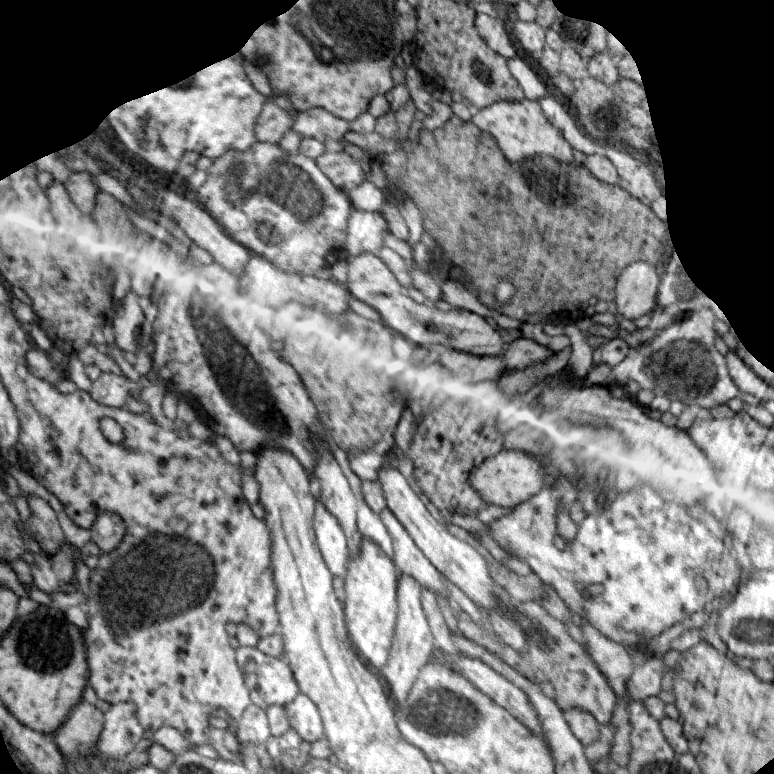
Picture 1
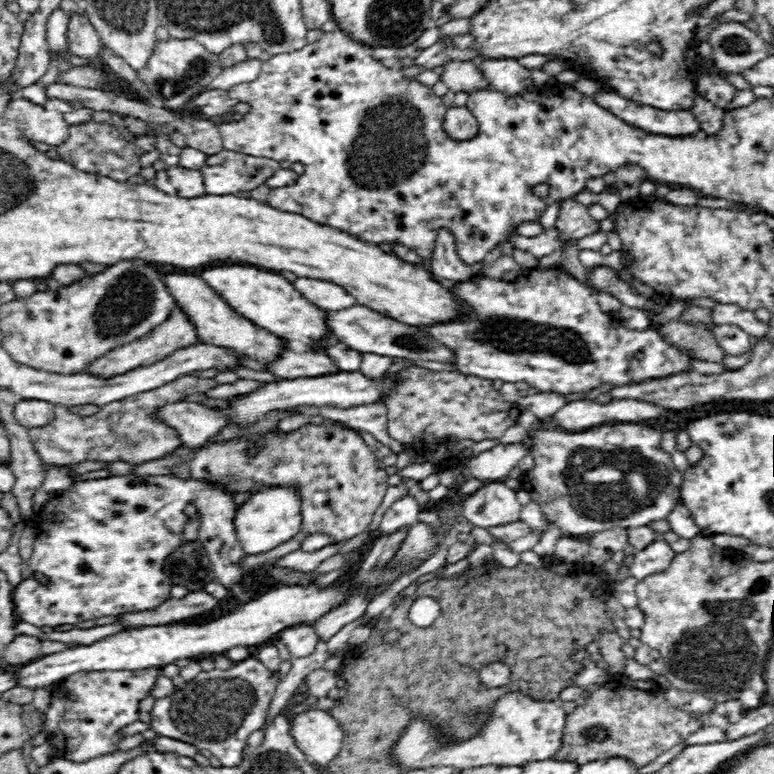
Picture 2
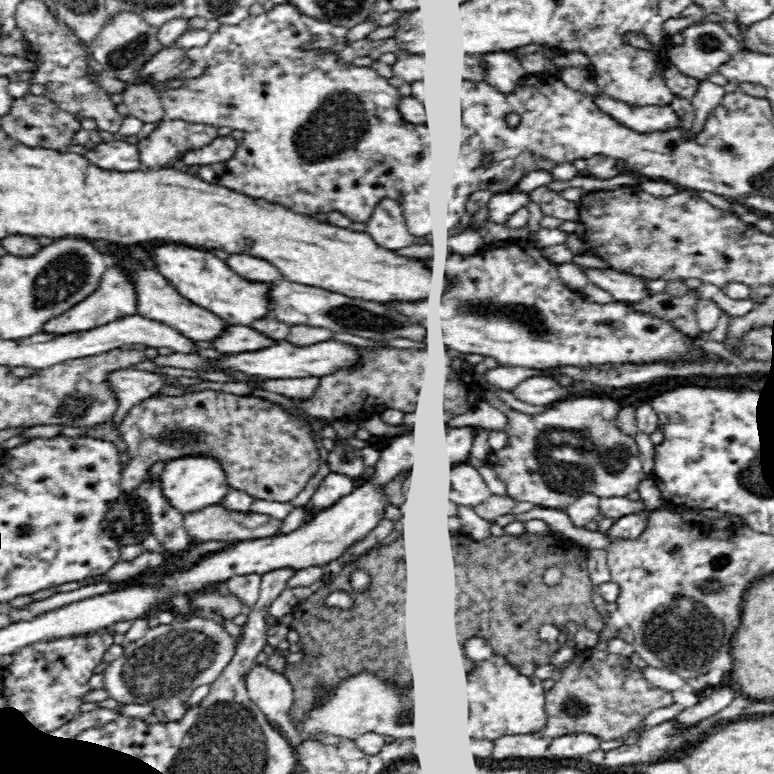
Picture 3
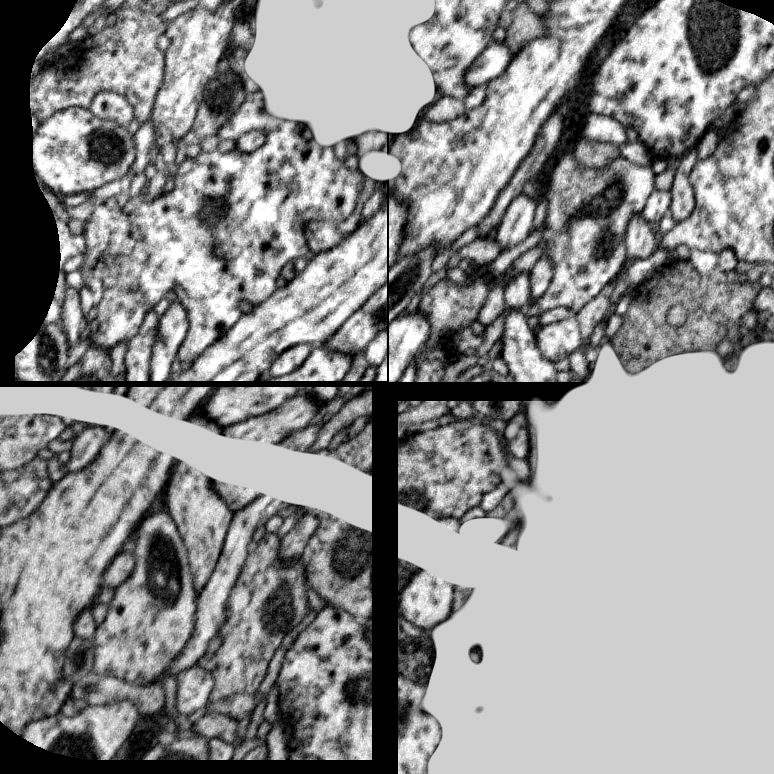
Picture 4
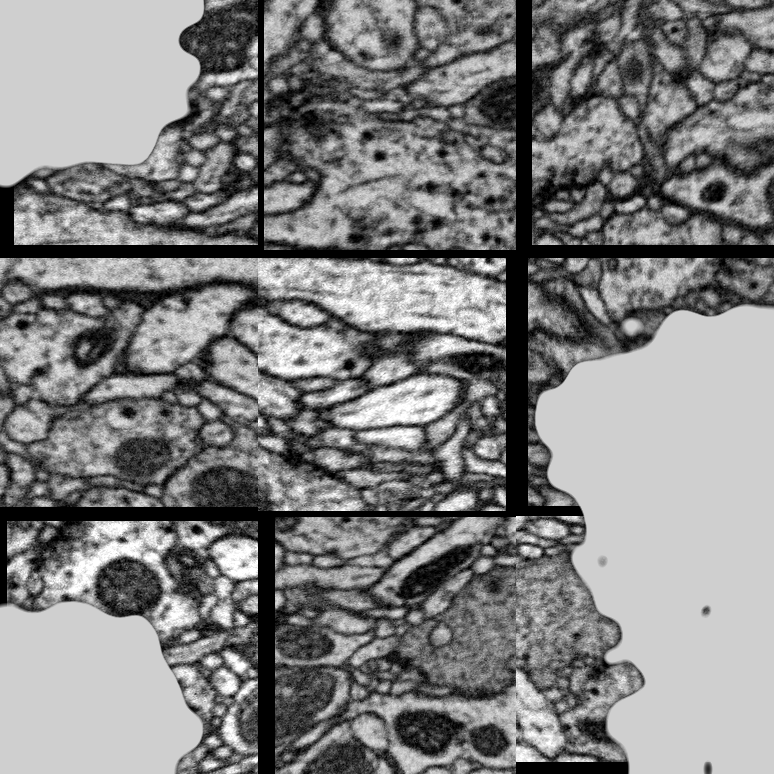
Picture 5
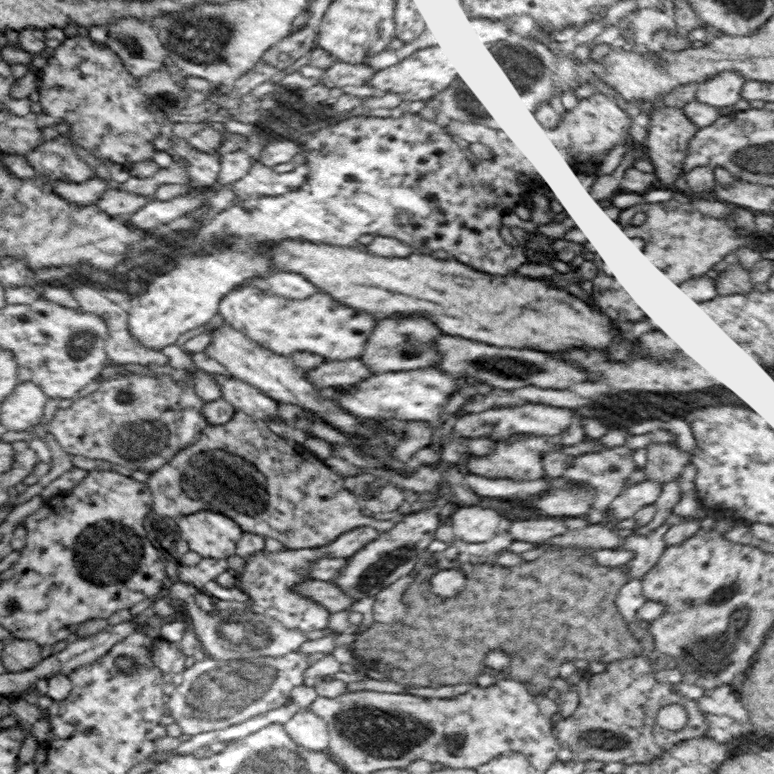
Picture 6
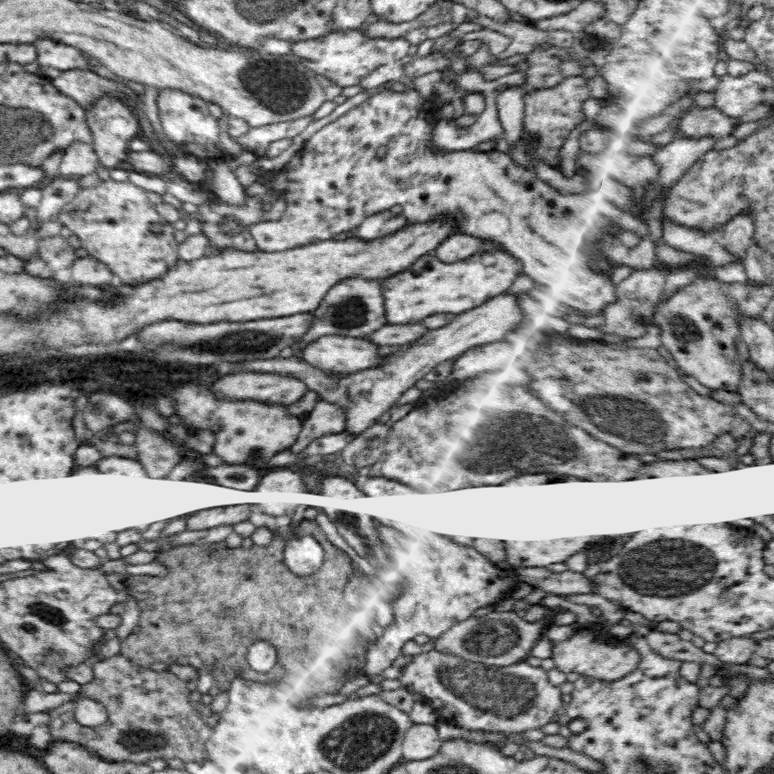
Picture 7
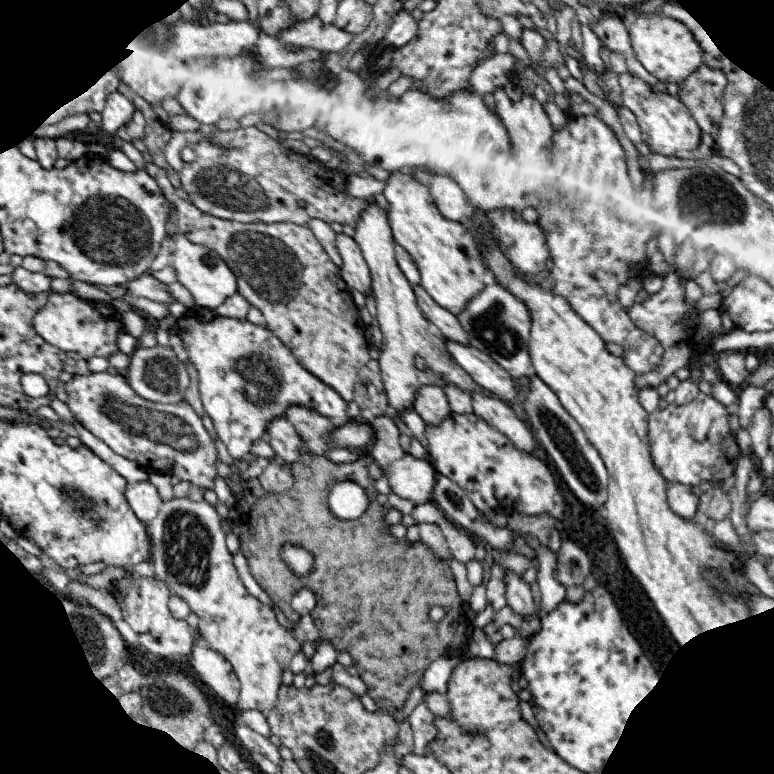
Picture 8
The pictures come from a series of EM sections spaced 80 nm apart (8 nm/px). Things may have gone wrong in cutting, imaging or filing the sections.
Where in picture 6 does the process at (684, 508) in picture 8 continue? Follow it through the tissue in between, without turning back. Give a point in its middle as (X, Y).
(697, 290)

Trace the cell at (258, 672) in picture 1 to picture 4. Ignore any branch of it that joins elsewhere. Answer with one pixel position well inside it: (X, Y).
(139, 360)

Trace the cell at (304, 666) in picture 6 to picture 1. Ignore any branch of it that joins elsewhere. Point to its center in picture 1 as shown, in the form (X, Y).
(678, 356)

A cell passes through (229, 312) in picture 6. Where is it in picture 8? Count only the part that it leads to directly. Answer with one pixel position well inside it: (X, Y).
(445, 256)

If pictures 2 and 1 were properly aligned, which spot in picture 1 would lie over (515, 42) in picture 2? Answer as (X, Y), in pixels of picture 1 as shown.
(11, 529)

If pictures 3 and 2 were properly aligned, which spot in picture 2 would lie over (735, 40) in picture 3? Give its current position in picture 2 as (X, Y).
(760, 43)

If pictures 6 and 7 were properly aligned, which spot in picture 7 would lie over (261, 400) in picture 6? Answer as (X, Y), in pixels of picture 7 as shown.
(482, 353)

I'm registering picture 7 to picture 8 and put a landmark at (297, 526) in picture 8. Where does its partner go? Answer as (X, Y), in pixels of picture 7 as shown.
(317, 611)

